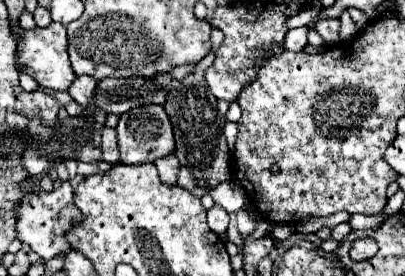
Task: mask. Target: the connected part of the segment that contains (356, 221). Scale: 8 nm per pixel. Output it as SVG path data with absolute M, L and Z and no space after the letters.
M352 215L350 219L348 219L348 225L352 227L352 229L368 229L368 227L374 227L374 225L378 225L380 223L380 215Z

